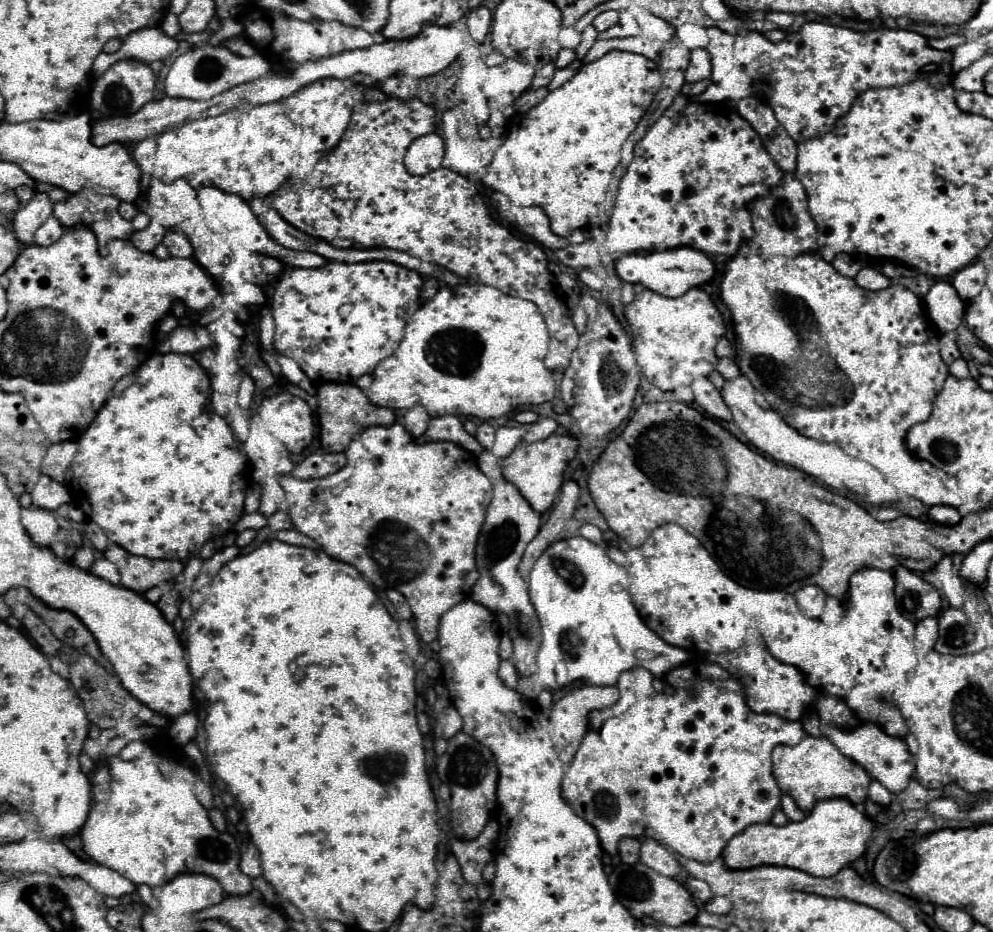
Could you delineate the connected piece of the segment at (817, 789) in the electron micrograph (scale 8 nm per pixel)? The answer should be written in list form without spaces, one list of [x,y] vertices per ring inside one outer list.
[[[806,735],[798,745],[778,745],[772,751],[772,761],[774,779],[778,781],[780,789],[790,795],[806,813],[812,811],[818,801],[830,797],[840,797],[850,803],[862,803],[868,799],[868,785],[872,777],[862,767],[858,767],[858,763],[842,755],[838,747],[834,747],[834,743],[824,735]]]

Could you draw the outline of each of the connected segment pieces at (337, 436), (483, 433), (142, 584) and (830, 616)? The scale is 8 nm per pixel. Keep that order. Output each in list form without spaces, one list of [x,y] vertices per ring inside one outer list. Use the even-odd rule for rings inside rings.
[[[324,383],[318,389],[317,413],[321,427],[320,442],[327,451],[346,451],[348,443],[370,425],[390,427],[396,423],[396,413],[392,409],[374,407],[364,391],[352,383]]]
[[[480,423],[478,425],[478,433],[476,433],[476,439],[478,439],[478,443],[482,445],[482,447],[486,447],[486,449],[490,449],[492,447],[492,443],[494,443],[494,429],[490,427],[490,423]]]
[[[110,545],[104,555],[120,569],[120,583],[136,593],[146,593],[148,589],[178,577],[186,565],[180,559],[136,557],[118,545]]]
[[[828,597],[826,599],[826,611],[824,611],[822,619],[824,621],[838,621],[840,617],[842,617],[842,605],[840,605],[840,601],[834,599],[834,597]]]

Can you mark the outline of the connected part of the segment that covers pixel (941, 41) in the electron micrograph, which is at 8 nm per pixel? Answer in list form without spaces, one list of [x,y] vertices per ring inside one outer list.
[[[946,35],[946,37],[938,37],[938,39],[930,39],[928,41],[930,47],[940,49],[940,51],[950,51],[950,49],[958,47],[960,43],[964,43],[964,37],[962,35]]]

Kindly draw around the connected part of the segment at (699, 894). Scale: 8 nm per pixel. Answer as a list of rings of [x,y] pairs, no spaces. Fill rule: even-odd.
[[[696,877],[688,879],[688,889],[702,903],[708,903],[714,897],[714,893],[710,891],[710,885],[706,881],[702,881],[702,879],[696,879]]]

